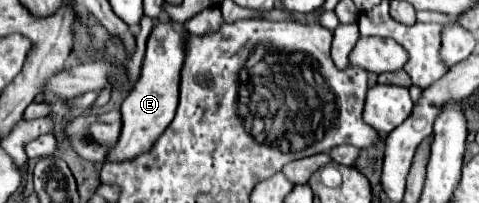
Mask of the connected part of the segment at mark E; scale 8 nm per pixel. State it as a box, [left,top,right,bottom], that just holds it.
[107,23,185,163]

